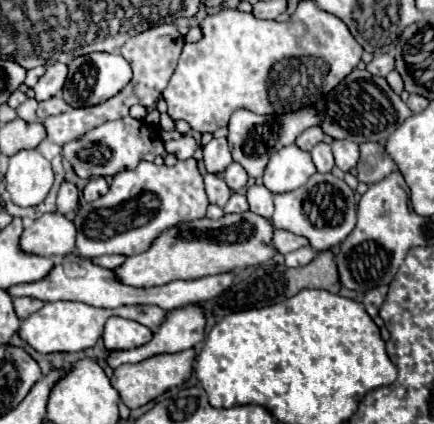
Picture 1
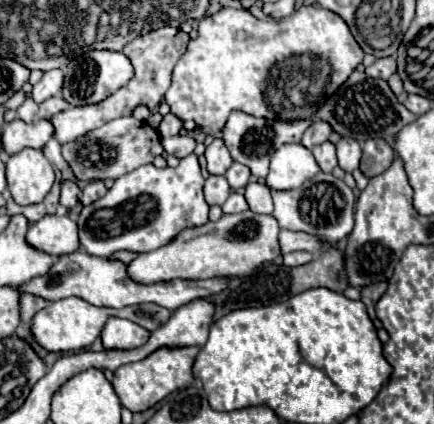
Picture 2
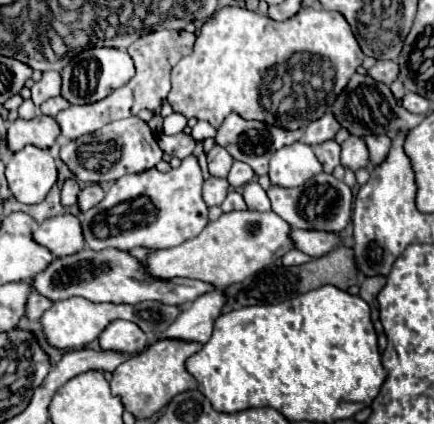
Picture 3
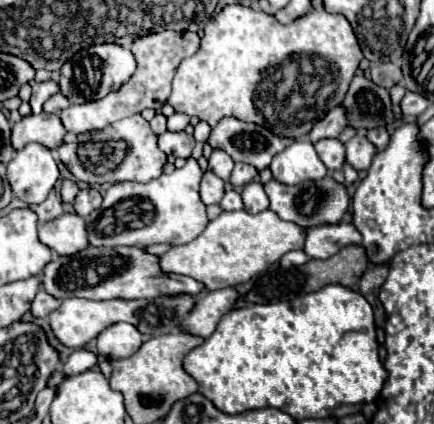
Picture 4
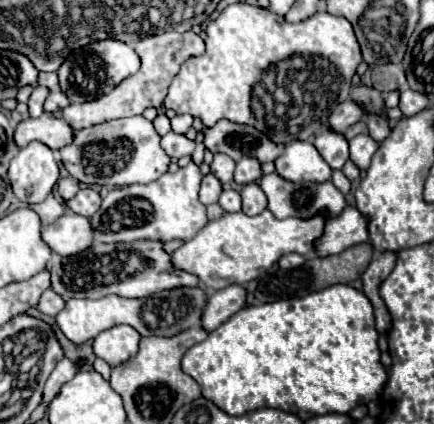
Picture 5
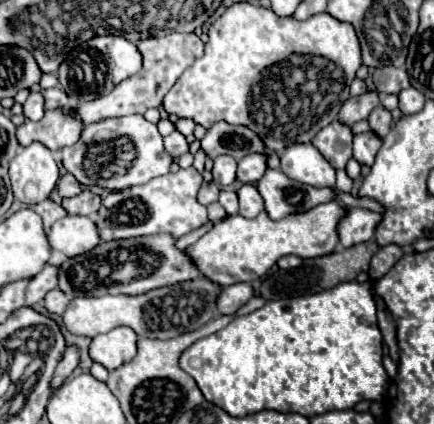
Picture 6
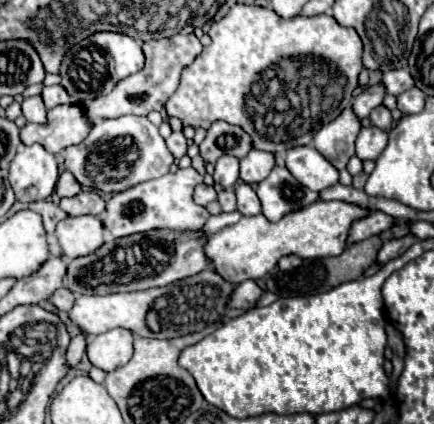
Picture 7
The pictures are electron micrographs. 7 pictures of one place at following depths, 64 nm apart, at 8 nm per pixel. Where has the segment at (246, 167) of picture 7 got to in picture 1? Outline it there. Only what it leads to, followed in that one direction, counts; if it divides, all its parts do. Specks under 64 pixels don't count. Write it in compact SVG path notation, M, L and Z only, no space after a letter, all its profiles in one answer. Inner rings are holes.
M232 162L232 164L224 170L224 182L228 184L228 188L230 188L232 192L238 192L240 188L246 186L248 174L246 174L246 170L244 170L238 162Z

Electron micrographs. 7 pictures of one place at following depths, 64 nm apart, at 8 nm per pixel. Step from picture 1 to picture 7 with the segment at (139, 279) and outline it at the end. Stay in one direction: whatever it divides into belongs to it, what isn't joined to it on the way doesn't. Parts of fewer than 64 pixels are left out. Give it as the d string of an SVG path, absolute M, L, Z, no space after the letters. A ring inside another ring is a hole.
M320 200L316 204L310 204L308 208L290 212L280 222L270 222L264 214L250 218L242 216L236 224L230 224L208 236L208 240L204 242L204 254L208 256L212 268L232 284L240 284L244 280L258 280L266 276L282 256L288 254L300 258L338 256L346 248L350 224L364 214L368 214L368 210L340 200Z

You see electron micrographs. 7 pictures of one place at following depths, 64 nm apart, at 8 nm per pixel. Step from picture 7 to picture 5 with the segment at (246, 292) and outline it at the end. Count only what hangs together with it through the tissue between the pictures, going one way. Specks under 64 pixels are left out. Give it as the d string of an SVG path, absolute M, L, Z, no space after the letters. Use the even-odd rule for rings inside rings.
M238 284L222 288L208 296L208 304L204 308L204 316L200 316L200 324L206 332L216 330L222 322L226 322L232 314L236 314L246 300L246 290Z

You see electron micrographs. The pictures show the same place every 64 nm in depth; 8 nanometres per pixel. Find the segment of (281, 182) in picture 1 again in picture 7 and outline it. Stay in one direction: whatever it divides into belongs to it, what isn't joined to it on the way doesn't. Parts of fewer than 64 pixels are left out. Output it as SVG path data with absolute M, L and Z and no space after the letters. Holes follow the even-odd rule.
M314 146L290 148L286 168L300 184L316 192L338 184L338 170Z

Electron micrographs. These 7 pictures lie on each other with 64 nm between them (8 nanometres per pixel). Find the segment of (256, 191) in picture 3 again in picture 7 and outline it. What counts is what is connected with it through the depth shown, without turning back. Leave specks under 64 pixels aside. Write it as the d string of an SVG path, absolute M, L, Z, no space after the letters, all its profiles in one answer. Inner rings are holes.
M240 182L236 188L236 198L238 198L238 212L242 216L256 216L262 210L262 204L254 192L254 188L246 182Z

